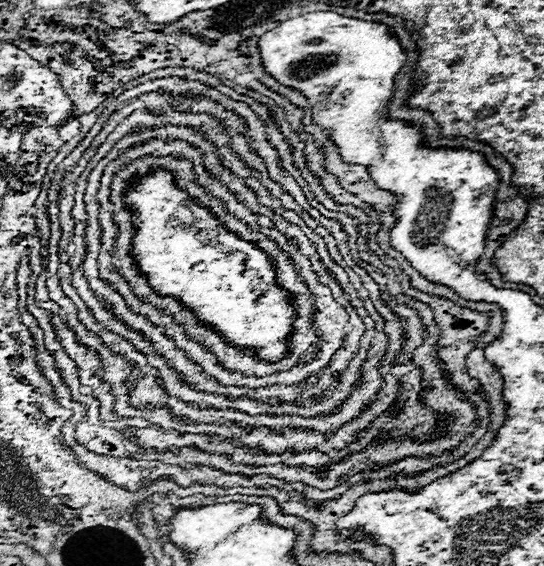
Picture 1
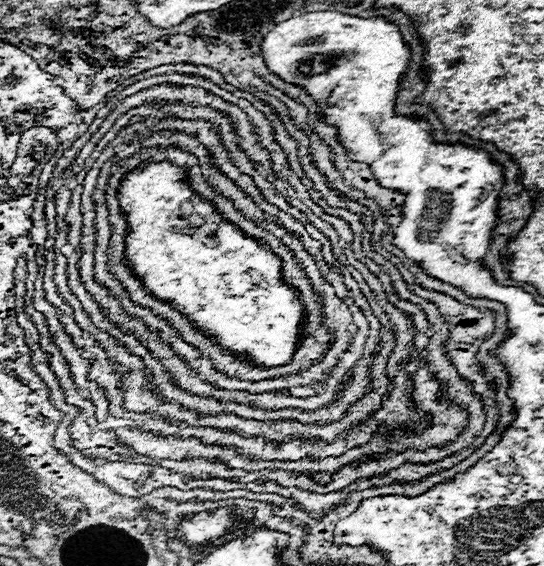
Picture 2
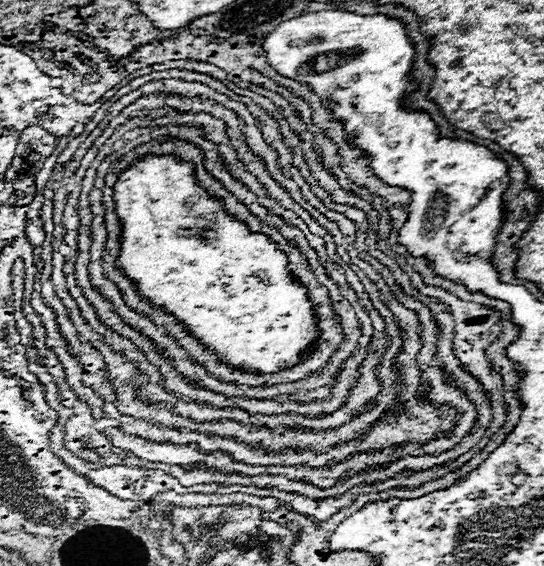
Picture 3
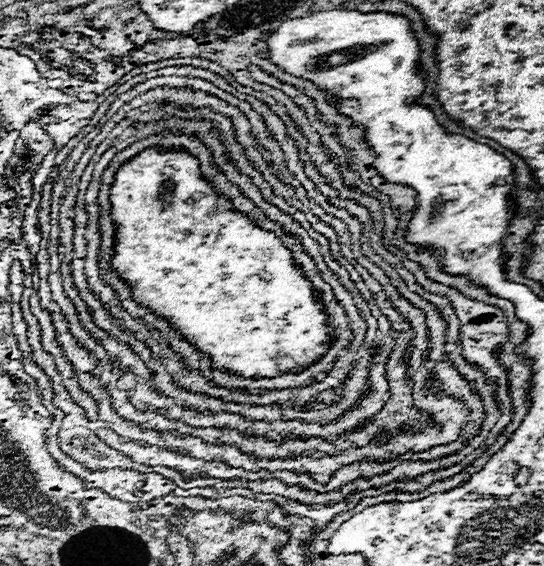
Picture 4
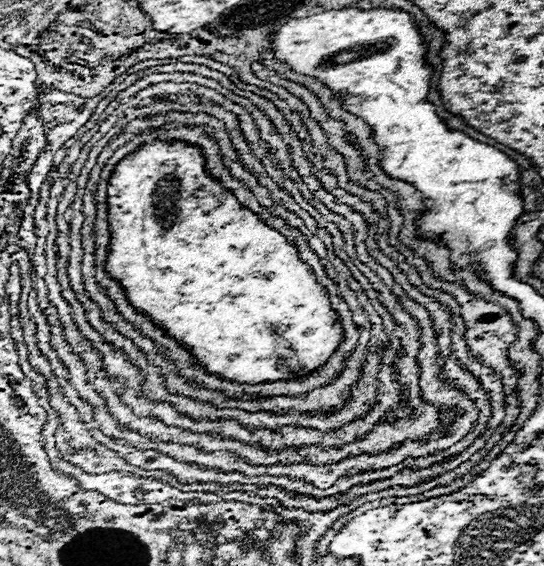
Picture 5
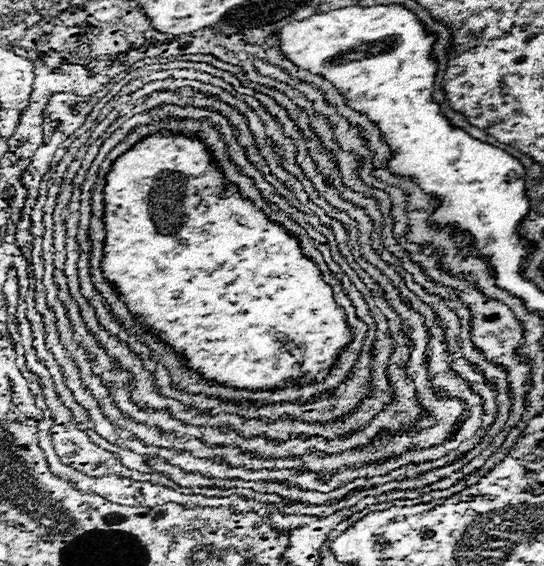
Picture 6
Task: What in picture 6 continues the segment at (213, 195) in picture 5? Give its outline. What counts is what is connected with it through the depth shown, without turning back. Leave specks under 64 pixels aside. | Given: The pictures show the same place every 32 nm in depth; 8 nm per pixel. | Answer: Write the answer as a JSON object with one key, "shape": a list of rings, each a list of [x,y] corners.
{"shape":[[[168,132],[150,136],[150,138],[142,140],[142,142],[138,142],[130,152],[122,154],[122,156],[114,162],[110,174],[106,176],[104,206],[106,206],[106,208],[104,208],[104,222],[106,222],[106,246],[104,246],[104,252],[106,252],[106,256],[104,256],[104,260],[102,260],[104,276],[106,276],[110,282],[114,282],[114,286],[116,286],[118,292],[122,294],[122,300],[126,302],[126,306],[128,306],[144,324],[148,324],[148,326],[152,328],[152,332],[160,334],[162,340],[166,340],[166,342],[172,344],[178,352],[182,352],[182,354],[188,358],[188,366],[190,366],[192,370],[202,372],[204,378],[208,378],[208,380],[212,378],[212,380],[216,380],[216,382],[220,382],[220,384],[228,384],[228,386],[234,386],[234,388],[252,388],[252,390],[256,390],[256,388],[272,388],[272,386],[286,386],[286,384],[290,384],[290,382],[304,384],[304,380],[306,380],[306,382],[310,382],[310,380],[322,380],[322,378],[328,374],[330,366],[334,364],[334,358],[332,358],[332,362],[328,362],[328,354],[332,354],[332,350],[342,350],[342,346],[346,346],[346,344],[350,342],[352,334],[350,334],[350,330],[348,330],[348,326],[346,326],[346,322],[344,322],[344,310],[336,306],[336,302],[334,302],[334,298],[332,298],[332,290],[330,290],[328,284],[322,282],[322,276],[320,276],[318,268],[316,268],[310,260],[306,260],[306,258],[302,256],[300,244],[296,242],[296,238],[288,236],[278,224],[268,222],[268,218],[264,216],[264,212],[256,210],[248,200],[242,200],[236,188],[230,188],[230,186],[224,184],[224,176],[210,164],[210,154],[206,152],[206,146],[204,146],[202,142],[198,142],[198,140],[188,140],[188,138],[184,138],[184,136],[172,136],[172,134],[168,134]]]}

